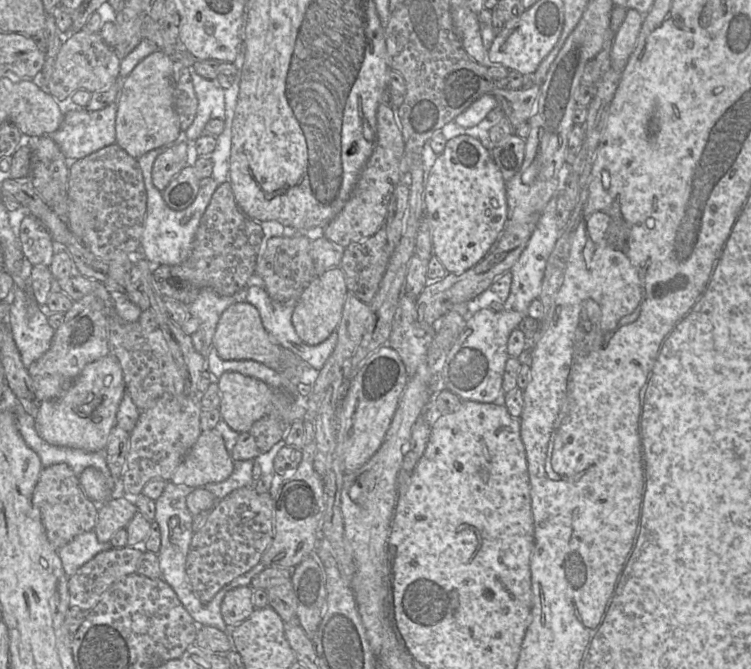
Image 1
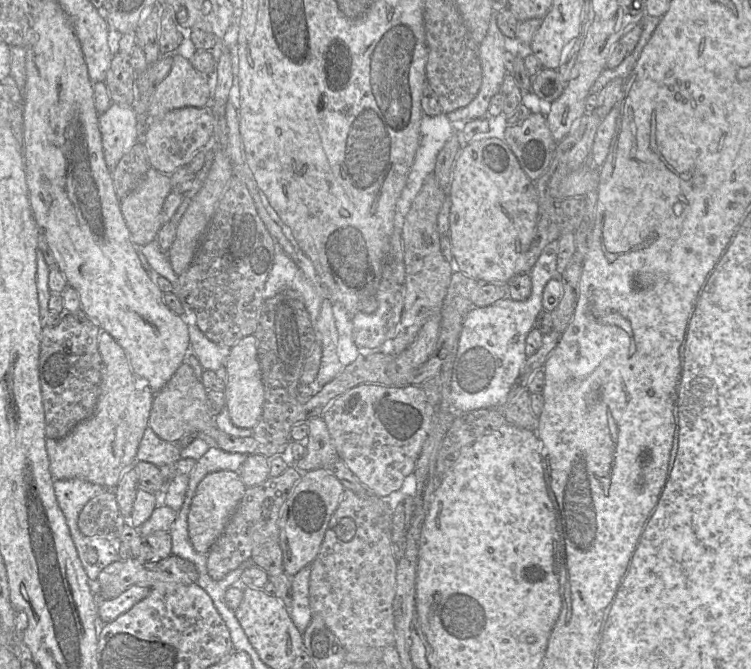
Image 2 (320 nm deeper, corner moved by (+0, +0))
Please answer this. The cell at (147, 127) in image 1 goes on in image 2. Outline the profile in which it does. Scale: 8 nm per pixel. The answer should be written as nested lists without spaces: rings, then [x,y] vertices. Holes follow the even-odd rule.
[[[176,54],[170,72],[155,87],[148,113],[150,118],[162,117],[173,109],[203,107],[210,102],[208,75],[199,73],[188,59]]]

